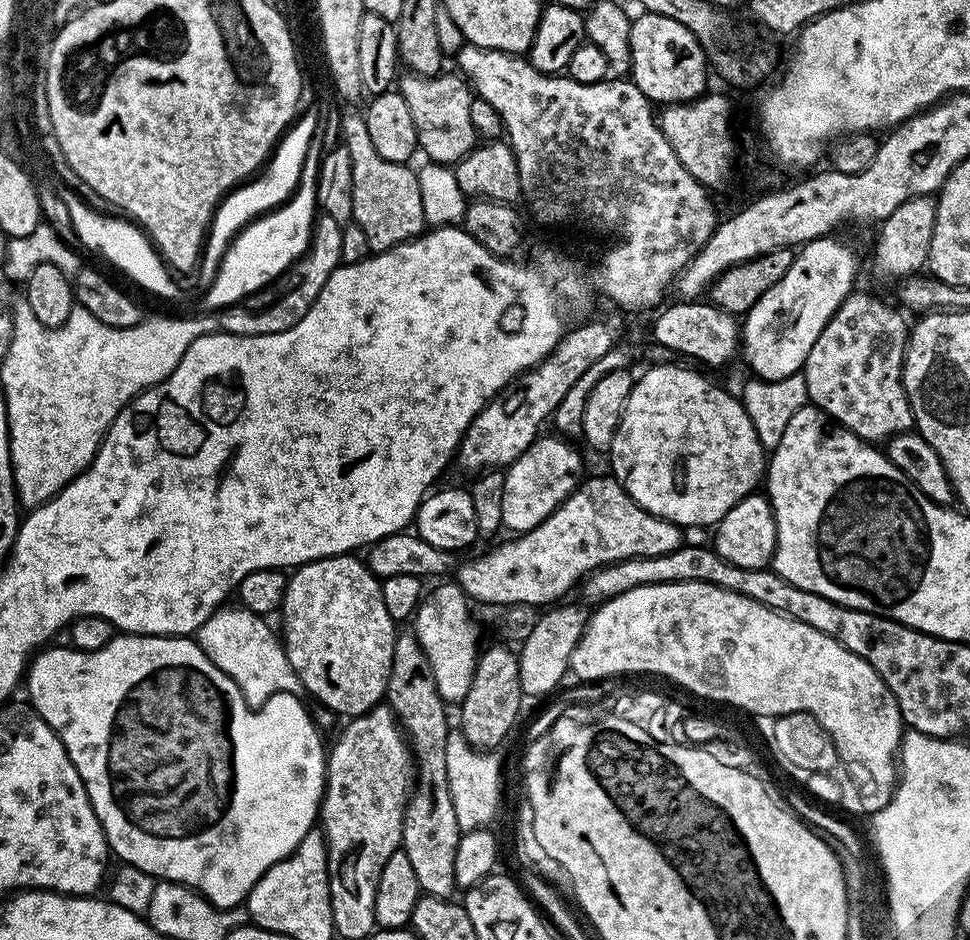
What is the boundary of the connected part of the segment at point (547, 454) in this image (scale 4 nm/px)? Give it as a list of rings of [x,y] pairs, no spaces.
[[[541,435],[504,472],[502,494],[502,522],[509,533],[519,534],[534,530],[554,511],[575,488],[580,487],[584,460],[575,443],[559,435]]]

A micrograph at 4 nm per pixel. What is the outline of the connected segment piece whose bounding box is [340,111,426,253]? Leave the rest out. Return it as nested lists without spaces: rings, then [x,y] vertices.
[[[359,111],[346,113],[340,120],[340,128],[344,131],[342,147],[350,150],[352,163],[352,218],[355,224],[362,226],[372,252],[389,252],[394,246],[415,240],[426,228],[416,172],[408,164],[386,162],[386,158],[374,150],[370,130],[366,130],[366,122]]]

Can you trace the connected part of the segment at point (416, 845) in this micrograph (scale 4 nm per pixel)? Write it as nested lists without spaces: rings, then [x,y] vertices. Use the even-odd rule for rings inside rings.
[[[401,631],[394,642],[386,704],[396,716],[414,757],[414,783],[404,811],[400,839],[402,850],[406,858],[410,858],[421,893],[448,898],[457,891],[454,854],[458,854],[462,835],[458,817],[454,815],[450,782],[446,778],[446,738],[450,725],[444,709],[446,702],[438,694],[434,670],[430,670],[430,658],[426,658],[415,631]]]

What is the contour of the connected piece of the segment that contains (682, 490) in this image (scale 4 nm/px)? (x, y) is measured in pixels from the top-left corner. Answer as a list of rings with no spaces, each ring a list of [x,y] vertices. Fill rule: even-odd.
[[[679,362],[671,364],[652,364],[649,369],[640,377],[638,376],[631,388],[630,396],[627,399],[626,406],[620,416],[618,430],[615,431],[614,440],[608,451],[610,458],[610,472],[616,477],[616,480],[623,485],[627,493],[644,510],[650,514],[654,514],[663,520],[669,520],[680,525],[681,529],[688,528],[704,528],[715,526],[720,523],[720,519],[730,511],[735,504],[742,498],[753,495],[757,491],[756,483],[761,483],[762,477],[766,472],[766,449],[760,444],[758,434],[755,432],[754,426],[751,424],[750,417],[744,405],[734,395],[731,396],[724,388],[719,388],[716,384],[711,384],[706,377],[700,372],[695,372],[692,368],[683,368]]]

